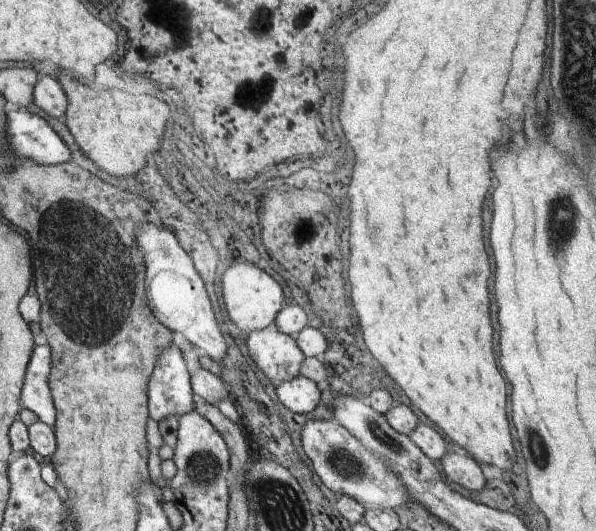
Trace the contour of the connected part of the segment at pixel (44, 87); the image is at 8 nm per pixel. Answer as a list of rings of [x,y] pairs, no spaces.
[[[43,75],[35,85],[34,103],[47,116],[64,121],[68,99],[58,80]]]

